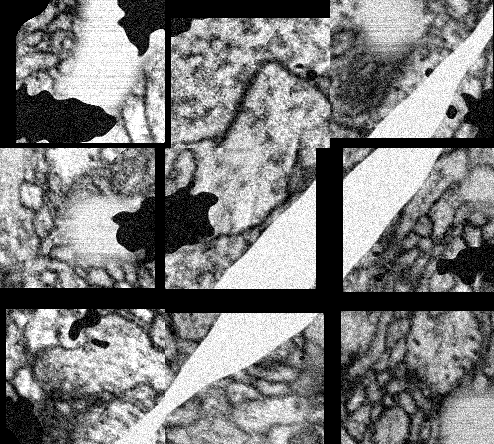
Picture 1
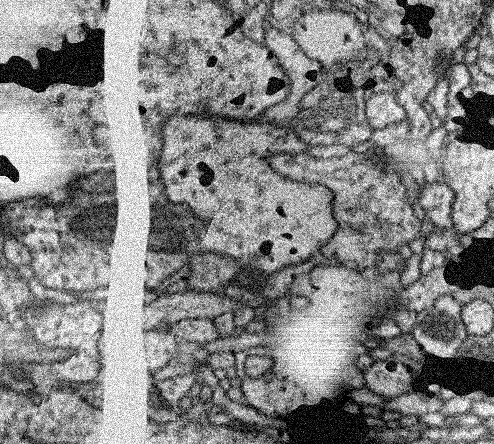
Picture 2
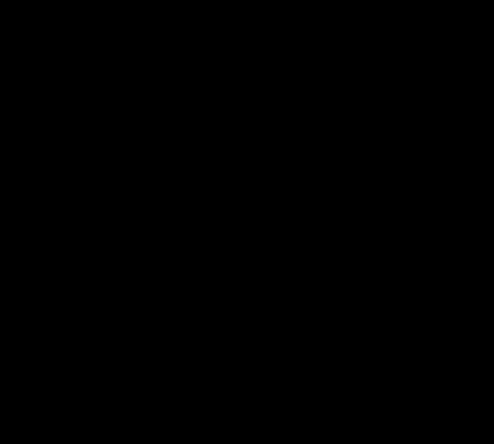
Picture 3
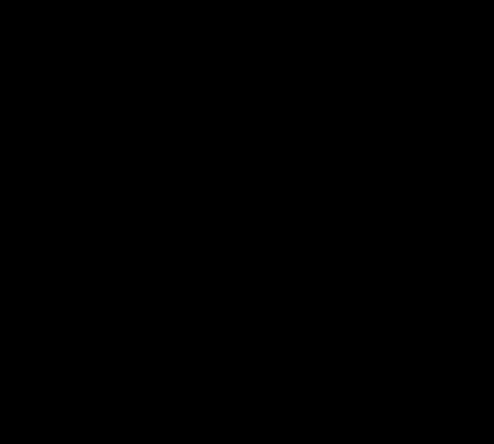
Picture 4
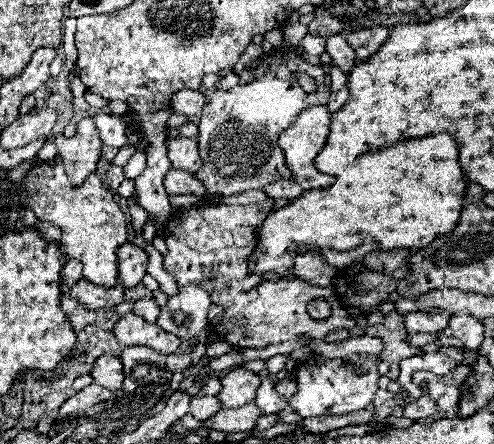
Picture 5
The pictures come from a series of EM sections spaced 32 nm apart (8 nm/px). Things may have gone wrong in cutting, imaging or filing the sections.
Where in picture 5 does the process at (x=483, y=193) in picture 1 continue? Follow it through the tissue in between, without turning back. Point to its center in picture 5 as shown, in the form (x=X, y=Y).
(x=470, y=330)

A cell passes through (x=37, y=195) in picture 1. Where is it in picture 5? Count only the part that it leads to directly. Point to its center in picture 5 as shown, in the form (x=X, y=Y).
(x=190, y=103)

